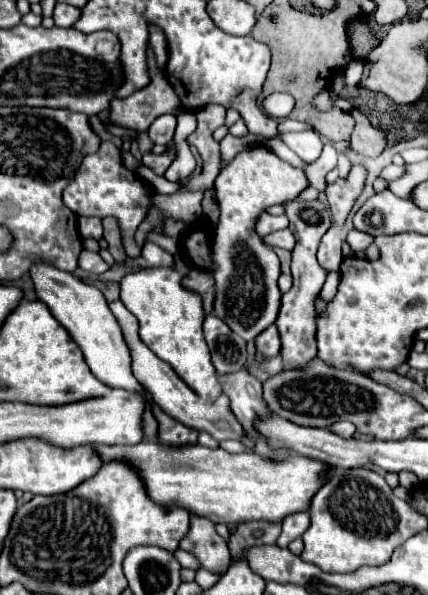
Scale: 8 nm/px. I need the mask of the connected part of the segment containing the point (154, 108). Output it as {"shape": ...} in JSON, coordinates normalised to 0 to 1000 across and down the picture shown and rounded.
{"shape":[[[353,77],[343,81],[348,114],[353,114],[353,141],[334,151],[306,158],[301,165],[264,165],[255,175],[255,202],[311,222],[343,222],[357,202],[376,192],[423,192],[423,175],[390,131],[371,118],[362,104],[362,91]]]}

